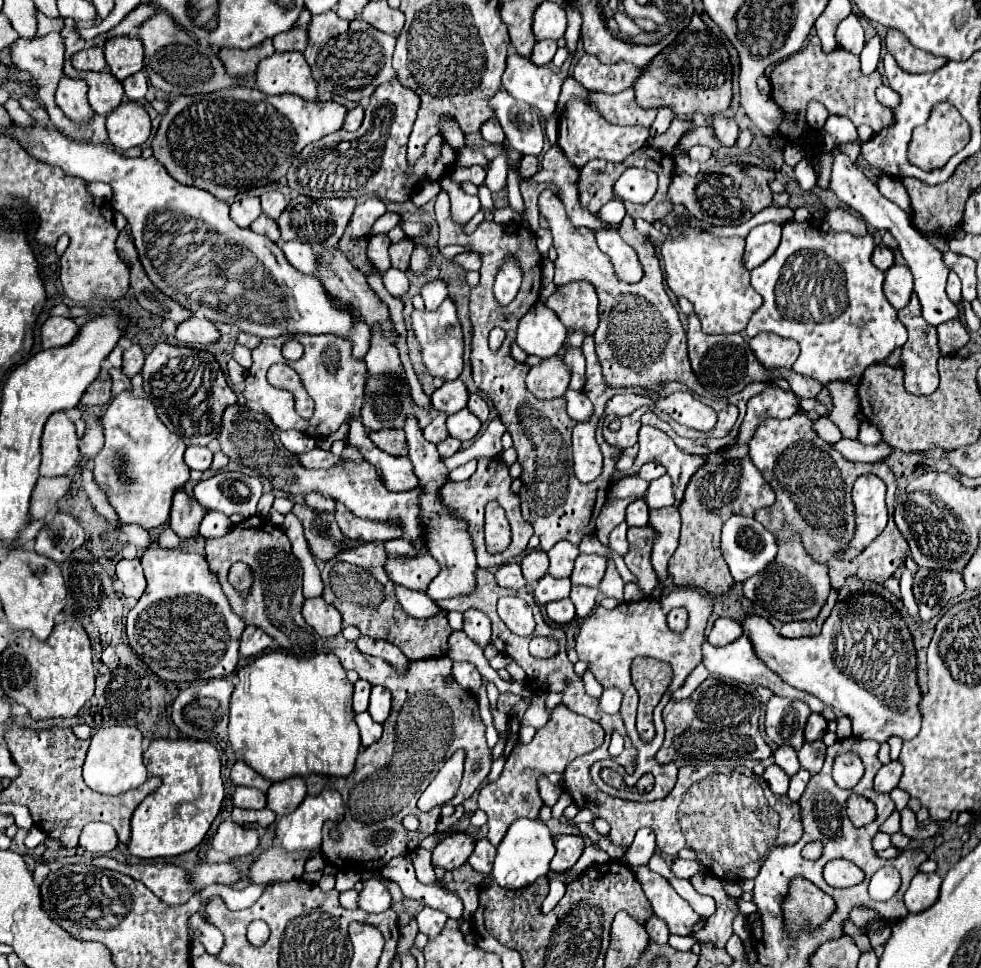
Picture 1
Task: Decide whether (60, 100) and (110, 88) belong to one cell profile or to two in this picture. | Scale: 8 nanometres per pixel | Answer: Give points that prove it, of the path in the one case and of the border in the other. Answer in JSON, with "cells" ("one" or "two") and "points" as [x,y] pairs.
{"cells":"two","points":[[64,75],[70,77],[81,77],[87,81],[87,84],[89,86],[89,90],[87,93],[88,102],[91,108],[93,109],[94,113]]}

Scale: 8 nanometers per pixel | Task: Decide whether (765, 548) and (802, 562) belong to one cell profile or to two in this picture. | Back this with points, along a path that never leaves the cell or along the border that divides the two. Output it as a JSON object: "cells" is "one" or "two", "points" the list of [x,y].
{"cells":"two","points":[[743,583],[747,578],[751,578],[756,573],[763,572],[775,559],[778,552],[776,539]]}

